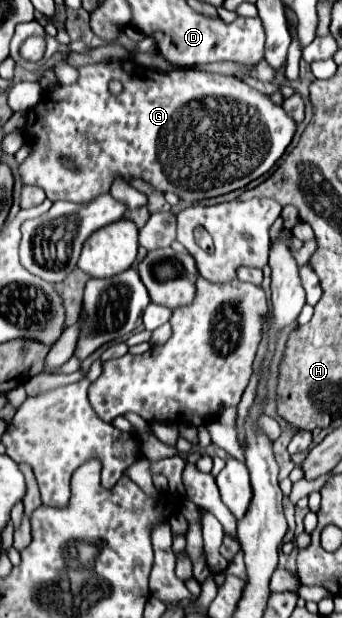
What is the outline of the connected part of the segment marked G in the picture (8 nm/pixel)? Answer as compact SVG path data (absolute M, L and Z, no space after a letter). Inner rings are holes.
M111 61L111 63L97 63L97 65L87 65L87 67L81 67L79 69L79 81L75 85L57 85L55 89L47 91L47 103L45 99L39 101L37 107L33 107L31 111L27 111L27 125L25 125L25 131L33 137L33 153L21 163L21 175L23 175L23 181L25 185L37 185L41 187L45 193L47 193L47 199L51 201L59 201L59 199L65 199L65 201L75 201L75 203L81 203L81 201L89 201L89 199L95 199L103 193L109 191L111 183L113 183L113 177L115 175L121 175L125 181L129 177L141 177L145 181L149 181L155 189L167 193L175 193L179 199L185 199L185 201L201 201L201 199L209 199L209 197L219 197L219 195L225 195L229 191L235 191L235 189L241 189L245 185L249 185L251 181L255 181L257 177L265 175L277 161L279 157L285 153L285 149L289 147L293 135L295 135L295 129L297 129L297 123L283 111L281 105L275 105L267 95L251 89L249 85L245 85L241 79L237 77L227 77L227 75L217 75L217 73L205 73L205 71L195 71L195 69L175 69L175 71L169 71L169 73L163 73L163 71L153 71L153 69L143 69L135 63L127 63L127 61ZM111 79L117 79L123 83L123 91L119 95L111 95L107 91L107 85ZM69 157L77 163L79 171L69 171L63 167L63 159Z

